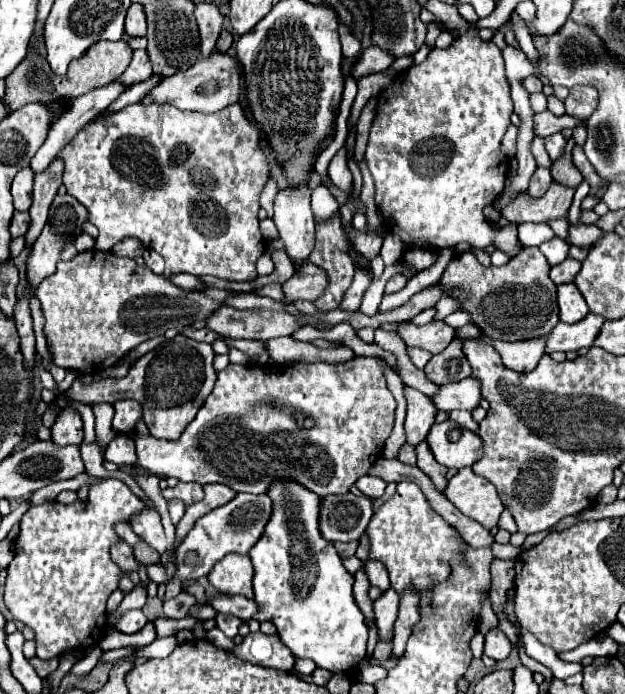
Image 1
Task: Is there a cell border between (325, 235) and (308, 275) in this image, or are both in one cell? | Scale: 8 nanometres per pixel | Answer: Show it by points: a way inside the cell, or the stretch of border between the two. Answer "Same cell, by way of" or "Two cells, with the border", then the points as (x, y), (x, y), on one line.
Two cells, with the border (308, 261), (325, 270), (328, 277), (326, 290), (314, 303)

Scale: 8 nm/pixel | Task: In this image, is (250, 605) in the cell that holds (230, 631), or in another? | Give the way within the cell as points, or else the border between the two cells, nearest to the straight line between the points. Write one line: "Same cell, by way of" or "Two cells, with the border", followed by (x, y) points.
Two cells, with the border (217, 613), (231, 614), (245, 621)

